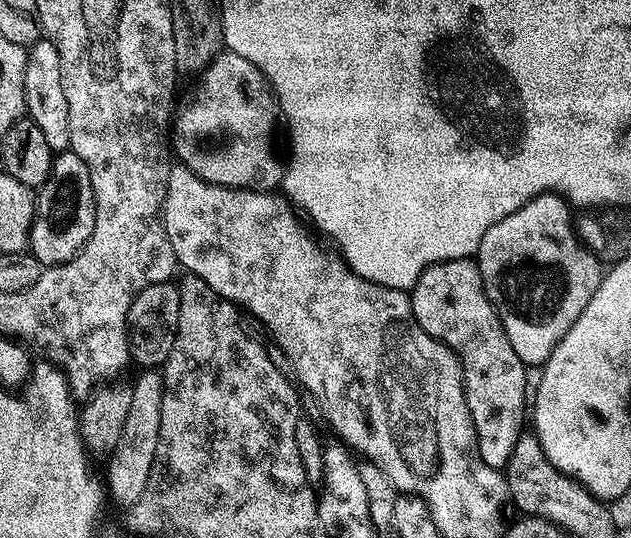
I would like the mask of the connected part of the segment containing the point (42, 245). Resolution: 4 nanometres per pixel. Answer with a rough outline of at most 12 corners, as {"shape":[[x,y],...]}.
{"shape":[[56,154],[36,190],[29,249],[70,261],[95,231],[87,163]]}

